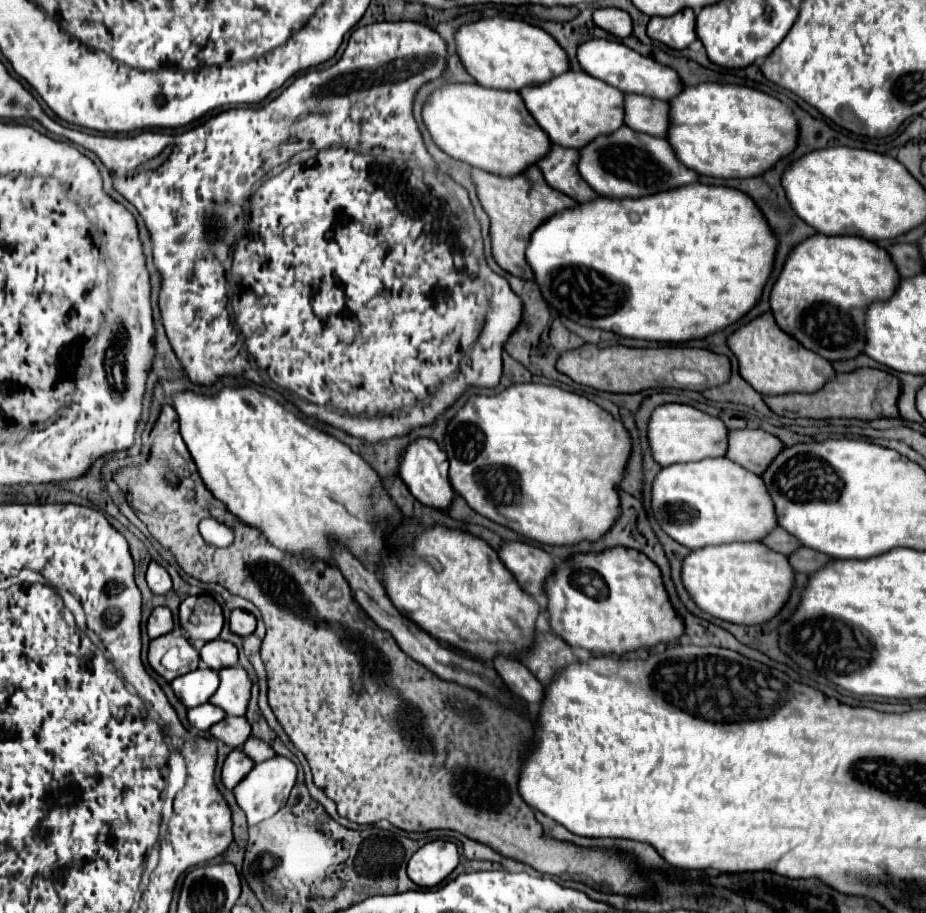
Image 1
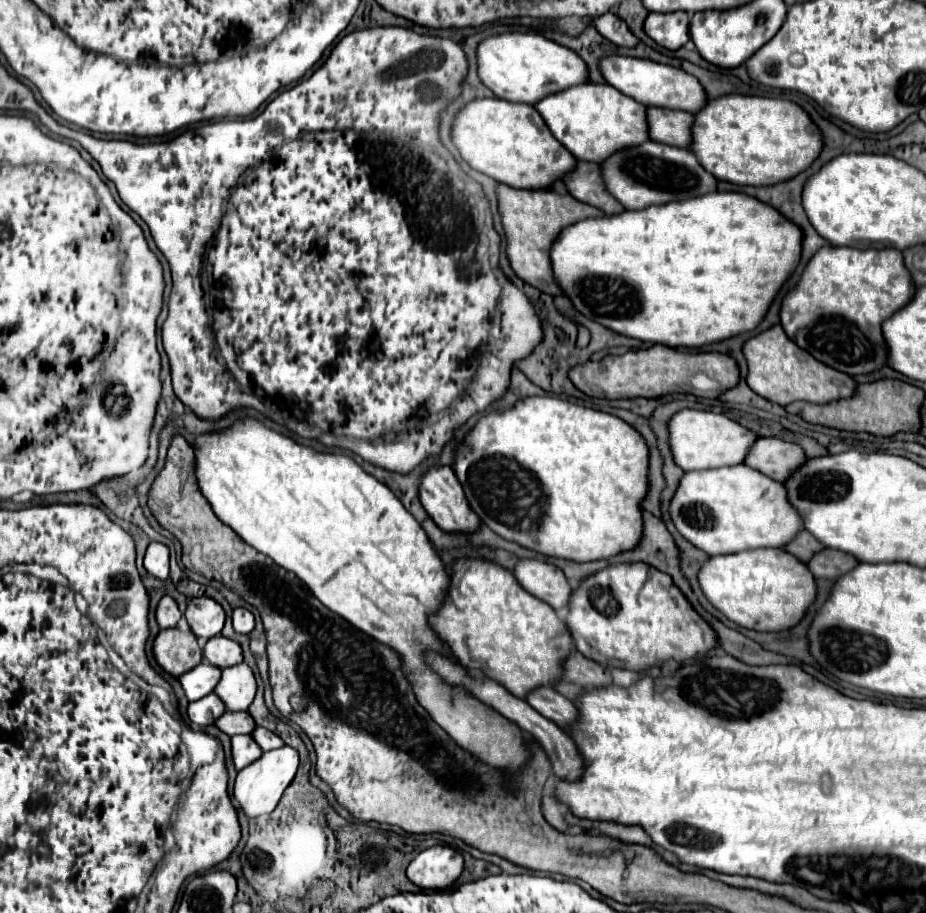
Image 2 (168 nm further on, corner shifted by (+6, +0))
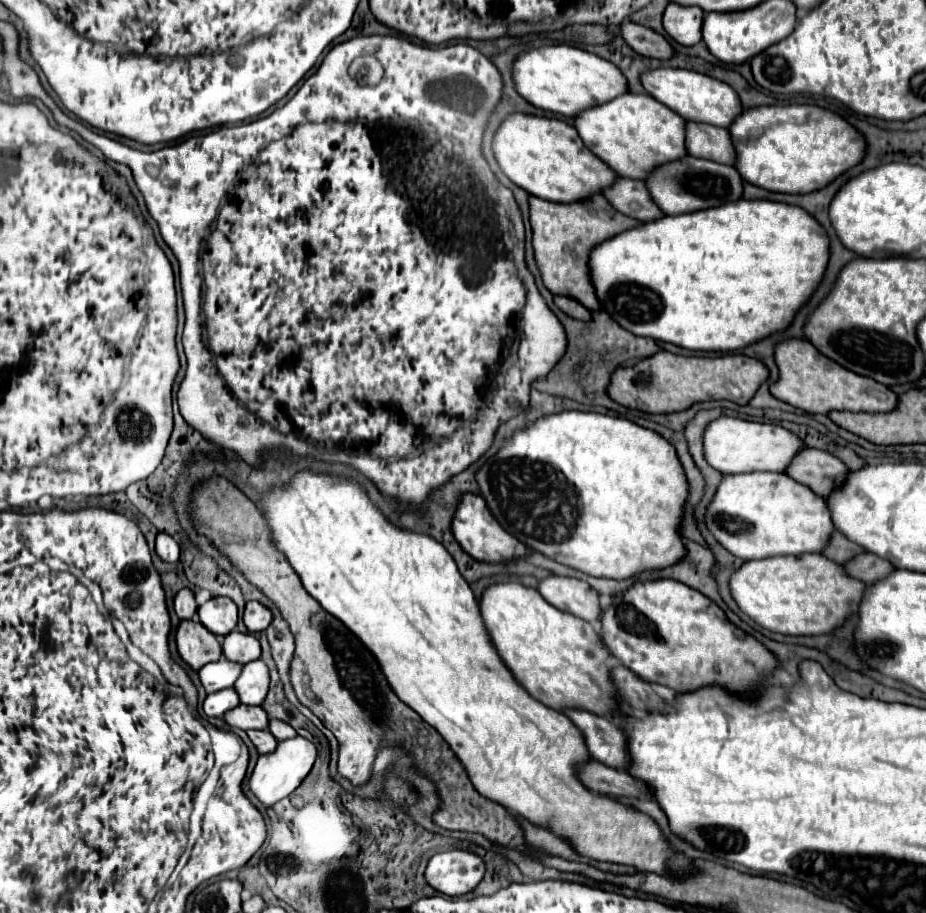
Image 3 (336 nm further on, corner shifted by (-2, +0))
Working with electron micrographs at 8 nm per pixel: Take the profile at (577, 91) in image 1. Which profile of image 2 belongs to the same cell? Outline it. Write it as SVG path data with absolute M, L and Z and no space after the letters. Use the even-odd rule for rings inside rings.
M582 84L556 92L534 106L550 132L578 158L584 162L602 164L620 148L640 146L650 140L646 106L630 96L624 96L610 84Z

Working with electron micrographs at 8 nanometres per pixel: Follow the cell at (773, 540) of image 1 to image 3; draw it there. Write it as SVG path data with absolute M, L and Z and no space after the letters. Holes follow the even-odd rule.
M836 530L836 532L830 534L830 538L828 538L828 542L826 542L826 548L822 548L820 554L826 556L828 560L834 560L834 562L842 564L842 562L850 560L854 554L860 554L860 552L864 552L864 548L860 548L858 544L854 546L848 538L844 538L844 536Z

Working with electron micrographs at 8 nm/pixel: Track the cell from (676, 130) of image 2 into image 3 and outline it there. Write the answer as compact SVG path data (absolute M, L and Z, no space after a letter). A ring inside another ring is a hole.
M686 122L686 150L692 156L734 164L734 148L726 128L702 122Z

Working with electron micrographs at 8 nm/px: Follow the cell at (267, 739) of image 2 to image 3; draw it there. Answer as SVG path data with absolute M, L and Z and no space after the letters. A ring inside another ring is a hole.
M270 720L270 732L272 732L272 736L274 736L278 742L296 736L294 728L288 726L286 722L280 722L280 720Z

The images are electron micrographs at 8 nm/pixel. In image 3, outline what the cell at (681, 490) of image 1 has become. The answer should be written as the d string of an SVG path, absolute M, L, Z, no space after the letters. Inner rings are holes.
M750 472L722 476L704 514L710 534L742 560L820 552L832 534L826 502L786 474Z

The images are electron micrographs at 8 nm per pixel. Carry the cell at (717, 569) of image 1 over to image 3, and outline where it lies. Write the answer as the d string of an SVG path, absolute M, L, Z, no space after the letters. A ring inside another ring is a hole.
M800 554L800 556L772 556L764 560L748 560L738 570L732 572L730 594L738 608L748 614L756 624L770 632L790 634L790 636L816 636L826 634L832 628L840 626L850 612L856 612L858 602L862 598L864 582L852 580L844 574L844 568L820 554Z

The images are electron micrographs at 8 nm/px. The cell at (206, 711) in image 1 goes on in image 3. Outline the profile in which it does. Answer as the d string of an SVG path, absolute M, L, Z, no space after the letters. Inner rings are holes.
M226 688L226 690L206 696L204 714L210 718L222 718L224 712L228 712L230 708L236 708L238 704L240 704L240 700L238 700L238 694L234 692L234 688Z

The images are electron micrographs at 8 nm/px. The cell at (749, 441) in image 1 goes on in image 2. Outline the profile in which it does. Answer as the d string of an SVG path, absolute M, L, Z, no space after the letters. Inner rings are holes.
M758 438L744 464L760 470L772 480L786 482L788 476L800 468L800 464L806 464L806 460L804 450L794 442L784 442L780 438Z

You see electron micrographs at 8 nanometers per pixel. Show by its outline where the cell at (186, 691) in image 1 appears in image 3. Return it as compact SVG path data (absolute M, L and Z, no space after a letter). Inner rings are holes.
M220 658L218 662L210 662L204 668L200 668L198 676L200 676L200 682L202 682L206 694L212 694L212 692L218 692L224 688L232 688L234 682L238 680L240 672L242 672L240 664Z

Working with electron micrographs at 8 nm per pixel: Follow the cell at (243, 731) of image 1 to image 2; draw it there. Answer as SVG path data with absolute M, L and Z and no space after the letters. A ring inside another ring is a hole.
M226 710L216 720L216 726L222 732L226 732L228 736L234 736L234 734L250 734L256 728L256 722L248 712L230 712L230 710Z

